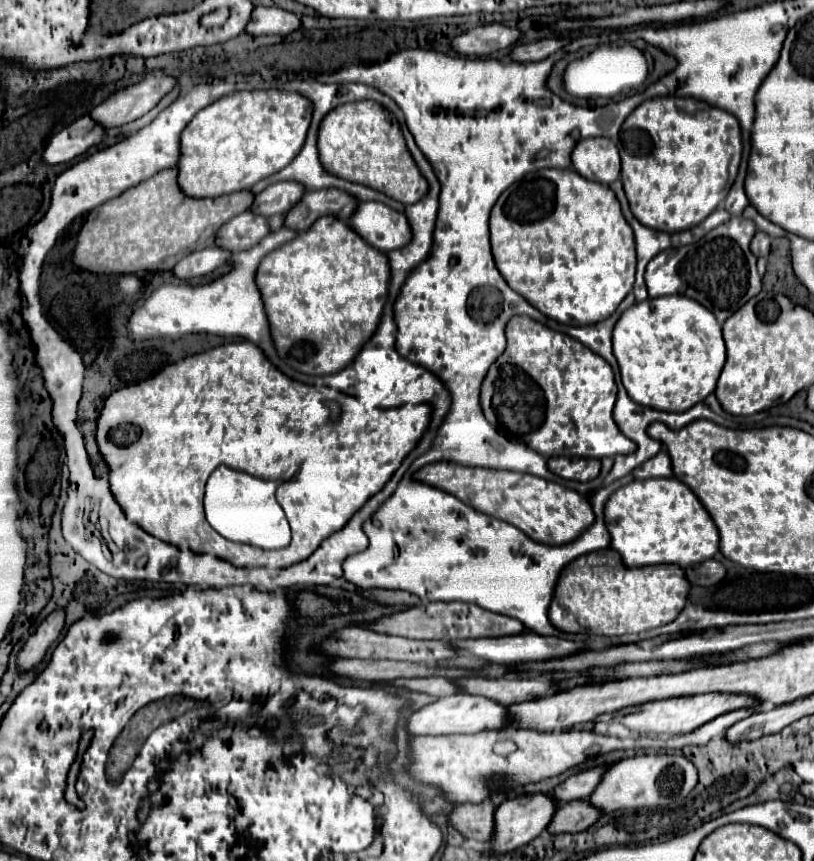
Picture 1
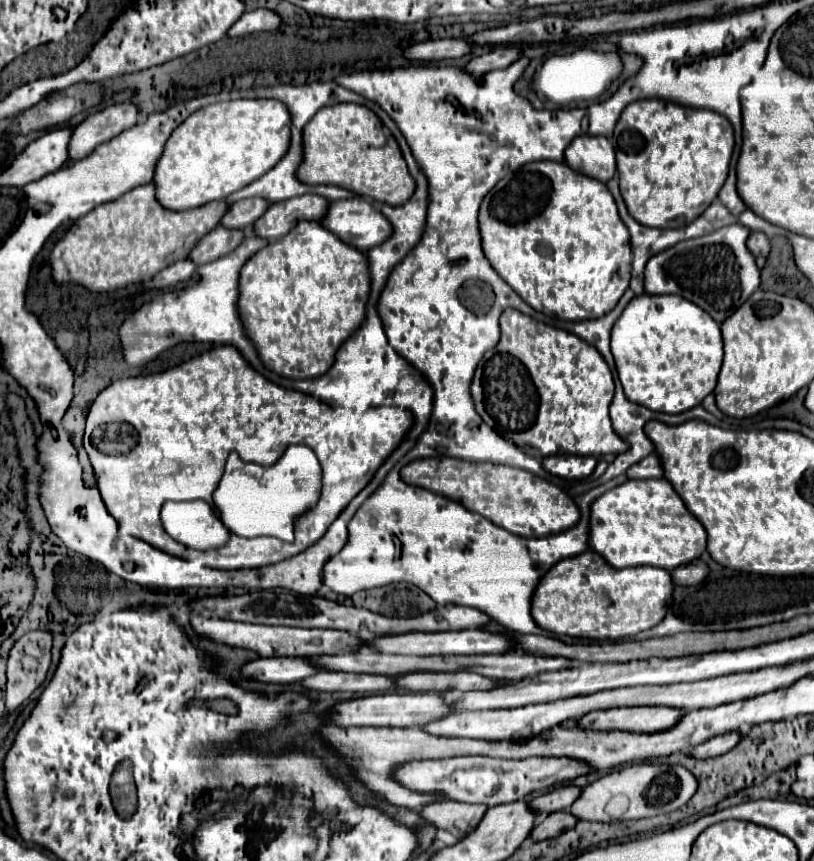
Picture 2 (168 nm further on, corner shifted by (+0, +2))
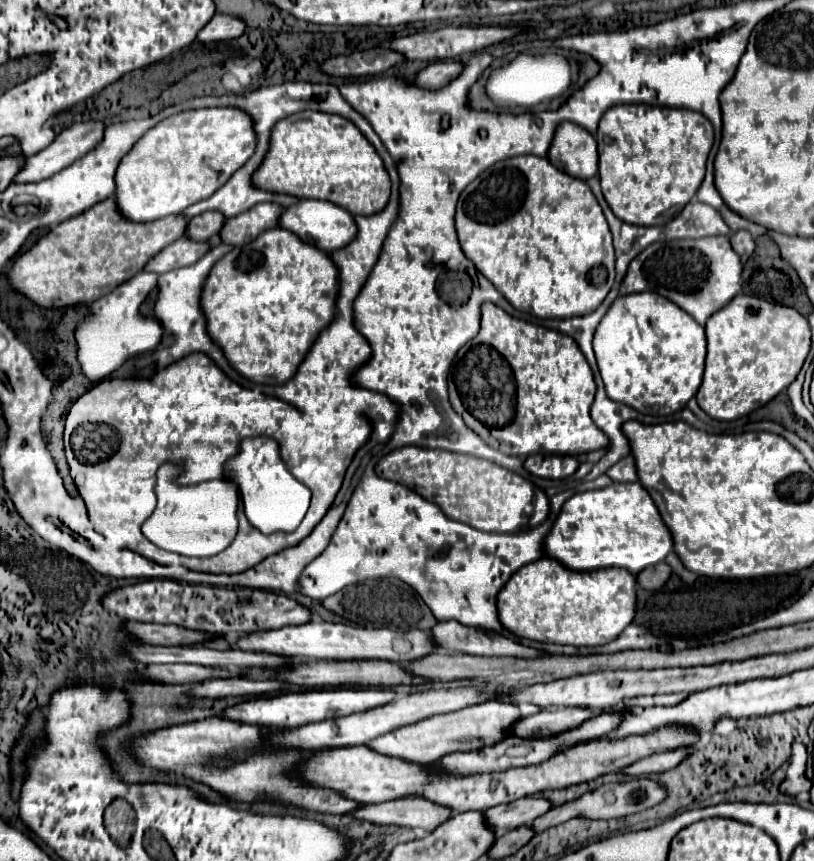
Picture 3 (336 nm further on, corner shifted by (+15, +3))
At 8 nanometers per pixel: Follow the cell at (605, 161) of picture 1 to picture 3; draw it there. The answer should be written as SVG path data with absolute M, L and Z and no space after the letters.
M562 122L550 144L548 160L558 170L564 170L580 180L588 180L598 172L596 140L588 134L588 130L572 122Z

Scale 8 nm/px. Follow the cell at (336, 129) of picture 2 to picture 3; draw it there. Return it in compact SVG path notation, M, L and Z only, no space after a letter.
M312 110L292 114L274 126L270 138L270 150L262 166L254 174L254 184L264 190L284 192L298 198L328 200L346 208L352 214L376 214L388 204L390 198L390 176L384 168L384 162L376 154L374 146L358 130L358 126L344 116Z

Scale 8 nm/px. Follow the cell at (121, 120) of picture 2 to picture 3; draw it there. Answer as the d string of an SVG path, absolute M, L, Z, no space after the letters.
M74 122L72 126L64 128L46 150L30 156L24 170L14 178L14 182L40 182L64 170L94 150L94 146L98 146L104 138L104 130L104 122Z

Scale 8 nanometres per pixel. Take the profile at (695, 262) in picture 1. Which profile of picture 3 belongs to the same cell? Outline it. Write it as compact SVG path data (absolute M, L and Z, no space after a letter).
M708 236L698 240L664 240L648 246L642 250L628 266L628 272L620 284L620 294L634 294L634 292L656 292L672 302L676 302L682 310L686 310L698 324L706 324L706 320L724 308L738 292L740 292L740 274L742 262L740 256L732 250L728 236Z

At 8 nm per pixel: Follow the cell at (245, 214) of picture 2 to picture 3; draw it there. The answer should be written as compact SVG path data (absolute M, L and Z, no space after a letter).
M204 212L200 216L194 216L190 222L188 222L188 228L186 228L186 234L192 238L192 240L208 240L210 236L218 234L224 226L224 214L220 212Z

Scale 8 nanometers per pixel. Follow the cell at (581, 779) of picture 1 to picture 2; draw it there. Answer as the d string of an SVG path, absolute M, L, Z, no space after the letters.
M569 785L569 787L557 787L557 789L553 789L553 791L549 791L549 793L541 795L541 797L531 799L527 803L527 807L533 809L533 813L539 819L543 819L545 815L555 813L555 811L567 811L575 803L575 799L579 797L579 793L581 793L581 789L577 789L573 785Z

